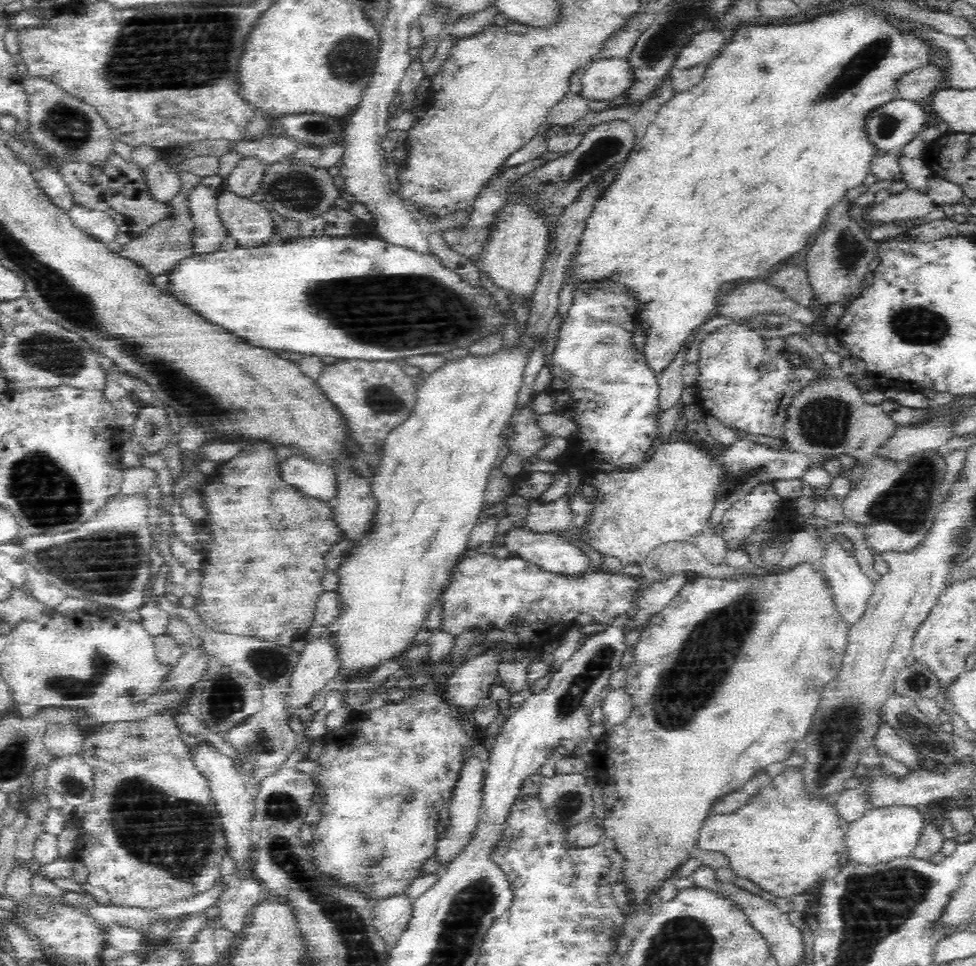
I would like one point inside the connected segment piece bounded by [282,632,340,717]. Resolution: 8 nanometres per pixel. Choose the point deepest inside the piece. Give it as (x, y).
(318, 662)

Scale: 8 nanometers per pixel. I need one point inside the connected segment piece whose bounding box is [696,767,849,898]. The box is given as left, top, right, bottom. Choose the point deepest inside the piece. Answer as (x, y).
(784, 842)

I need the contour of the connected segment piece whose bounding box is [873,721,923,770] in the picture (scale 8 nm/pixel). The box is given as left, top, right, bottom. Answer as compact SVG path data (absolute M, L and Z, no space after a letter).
M881 721L878 726L873 746L881 755L887 755L894 760L903 762L908 770L921 768L923 757L916 751L914 745L901 738L886 721Z

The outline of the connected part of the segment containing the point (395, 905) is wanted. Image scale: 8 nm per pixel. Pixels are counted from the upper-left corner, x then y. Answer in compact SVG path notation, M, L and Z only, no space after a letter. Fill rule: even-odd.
M393 893L388 898L376 901L373 910L373 925L382 940L389 946L396 944L406 930L411 917L410 900L406 894Z

